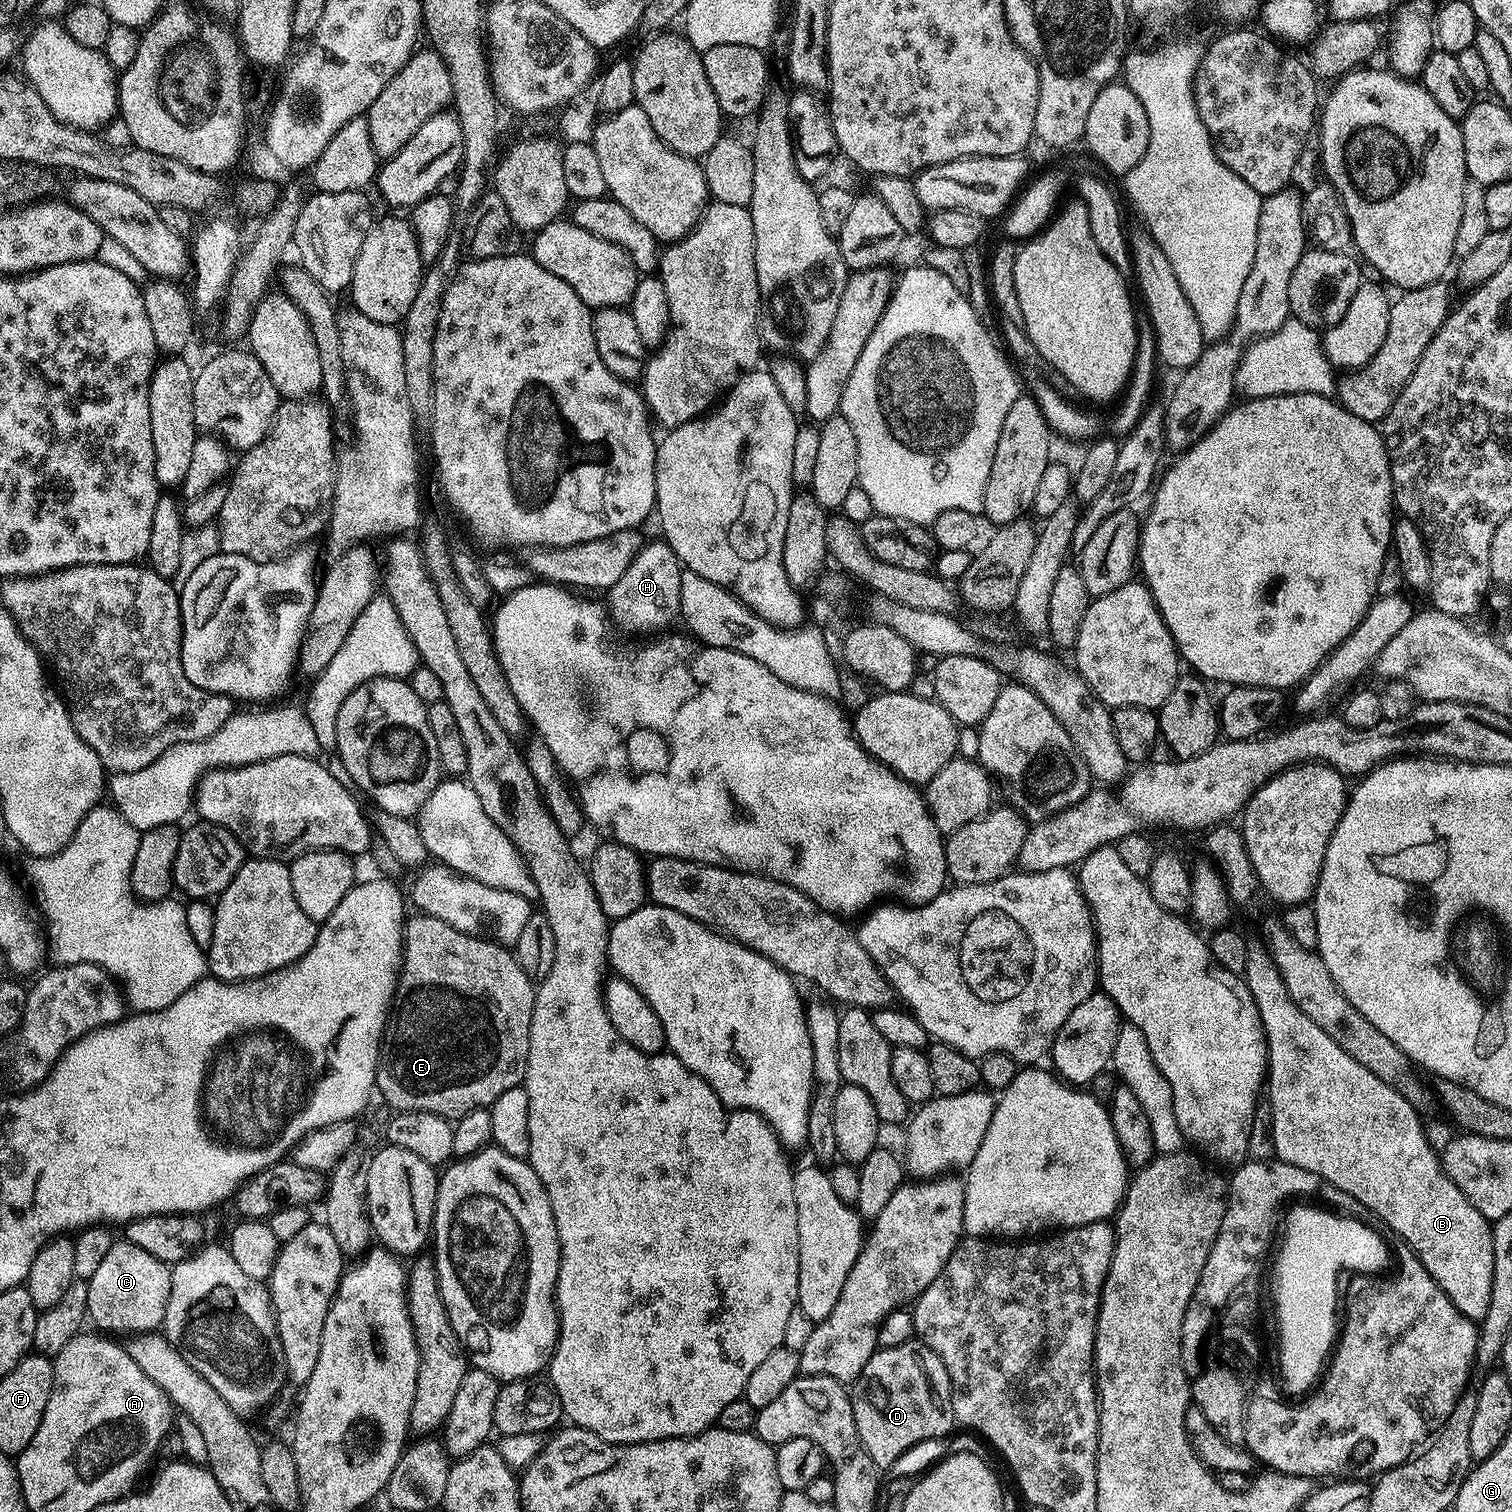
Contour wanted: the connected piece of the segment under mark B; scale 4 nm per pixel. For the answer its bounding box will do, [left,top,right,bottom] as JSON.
[1242,943,1494,1322]

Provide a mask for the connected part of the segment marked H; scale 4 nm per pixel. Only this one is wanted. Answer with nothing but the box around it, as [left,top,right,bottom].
[606,538,681,632]

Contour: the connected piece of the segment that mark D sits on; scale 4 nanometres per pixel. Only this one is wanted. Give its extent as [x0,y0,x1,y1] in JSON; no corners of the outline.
[850,1338,957,1470]

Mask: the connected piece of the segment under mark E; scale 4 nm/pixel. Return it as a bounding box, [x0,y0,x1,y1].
[376,914,536,1122]

